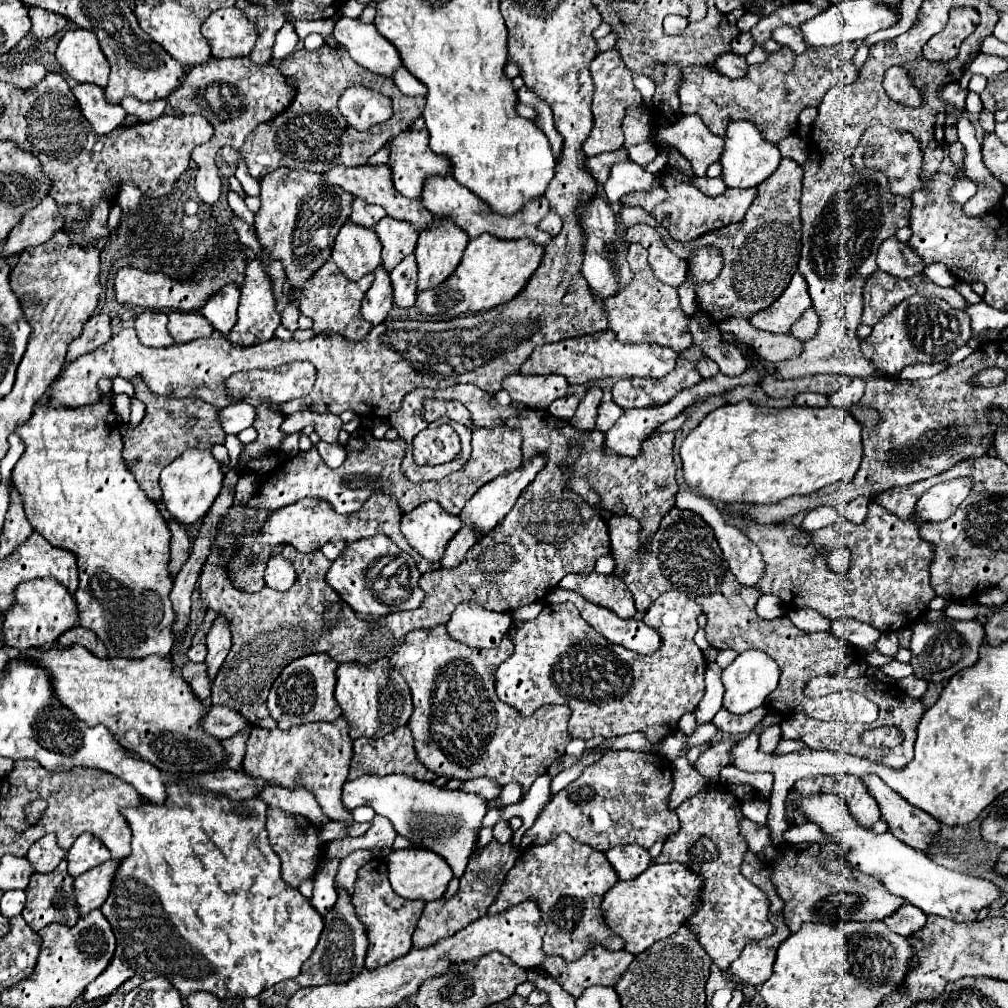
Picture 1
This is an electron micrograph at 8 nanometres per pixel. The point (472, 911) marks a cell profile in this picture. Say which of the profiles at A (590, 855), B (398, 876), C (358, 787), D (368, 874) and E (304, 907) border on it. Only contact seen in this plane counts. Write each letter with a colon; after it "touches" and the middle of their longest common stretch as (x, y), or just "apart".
A: touches (503, 882)
B: touches (434, 900)
C: touches (466, 865)
D: touches (415, 926)
E: apart

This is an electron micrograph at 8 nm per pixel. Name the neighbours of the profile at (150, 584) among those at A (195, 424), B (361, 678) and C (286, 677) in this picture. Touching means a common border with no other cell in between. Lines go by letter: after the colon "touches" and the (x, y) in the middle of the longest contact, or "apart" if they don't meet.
A: touches (133, 474)
B: apart
C: apart

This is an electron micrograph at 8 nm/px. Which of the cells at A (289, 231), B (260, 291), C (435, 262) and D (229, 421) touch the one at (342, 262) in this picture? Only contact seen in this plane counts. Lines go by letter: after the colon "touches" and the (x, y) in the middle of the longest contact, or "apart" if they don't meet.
A: touches (335, 238)
B: apart
C: apart
D: apart

